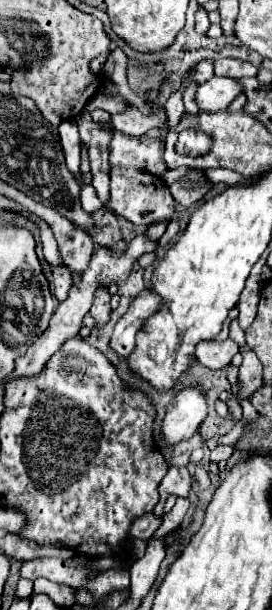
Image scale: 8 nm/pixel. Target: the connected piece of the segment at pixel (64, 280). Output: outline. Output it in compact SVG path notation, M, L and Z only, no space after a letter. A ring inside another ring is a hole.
M56 267L54 269L54 295L58 301L64 301L68 297L70 285L72 285L70 271L66 267Z

